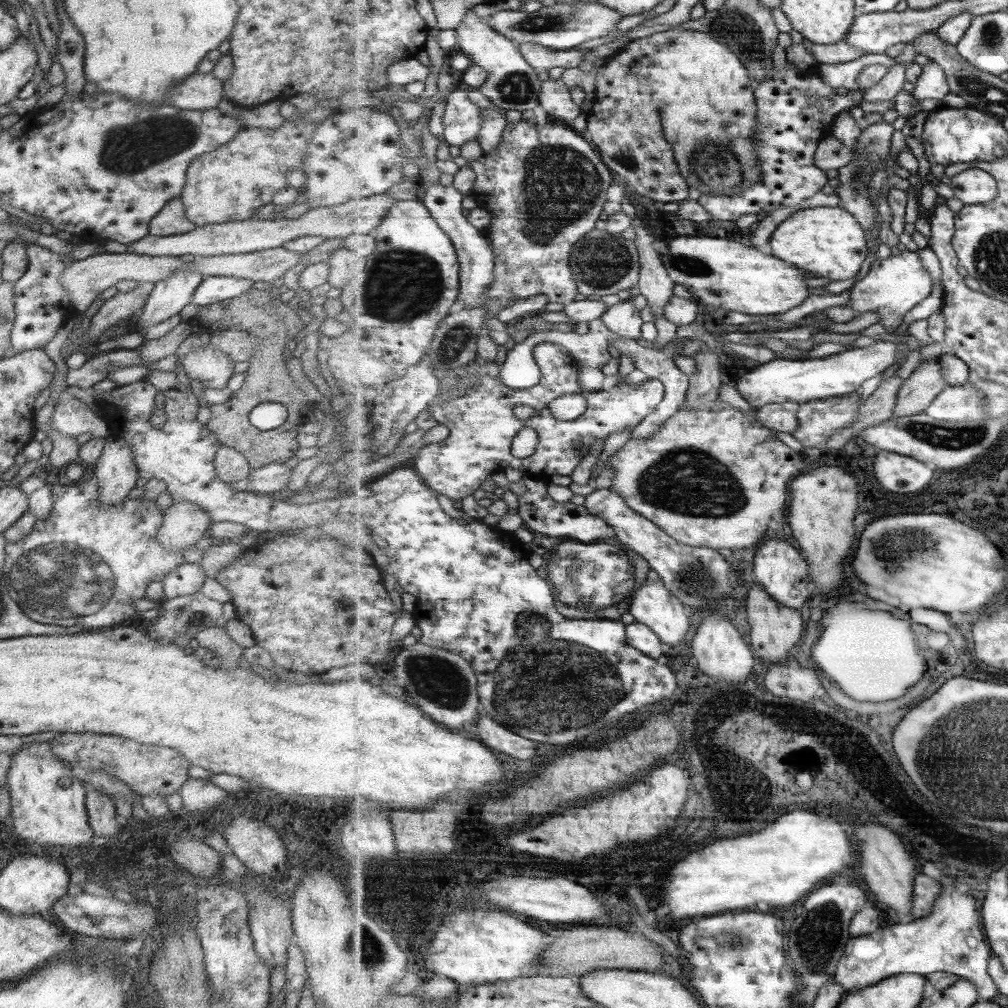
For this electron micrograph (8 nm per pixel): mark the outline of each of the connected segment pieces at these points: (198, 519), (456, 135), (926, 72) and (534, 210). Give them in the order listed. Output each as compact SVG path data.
M190 501L173 502L163 512L163 523L158 540L173 551L183 551L208 534L211 516L202 507Z
M457 89L450 93L444 122L444 137L449 145L461 147L470 140L478 139L485 116L483 108L474 104L466 90Z
M930 61L923 67L923 75L916 84L914 96L917 99L934 99L942 101L951 92L947 70L936 61Z
M521 119L508 125L495 151L468 165L479 176L473 197L479 207L494 217L486 232L496 253L496 272L483 304L490 307L499 300L501 304L516 306L525 298L541 294L548 296L550 302L560 302L565 306L573 303L581 293L570 262L574 247L596 230L596 224L605 218L604 208L610 198L610 188L616 182L602 152L586 134L578 132L570 124L550 119L540 126Z

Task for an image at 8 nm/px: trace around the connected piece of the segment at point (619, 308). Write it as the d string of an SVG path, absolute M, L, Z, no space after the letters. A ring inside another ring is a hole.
M620 301L617 305L611 306L601 319L614 334L643 342L644 316L634 302Z

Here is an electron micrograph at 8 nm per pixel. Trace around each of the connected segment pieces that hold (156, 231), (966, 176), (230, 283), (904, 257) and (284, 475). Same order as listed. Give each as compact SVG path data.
M180 197L170 200L162 211L150 222L149 234L153 236L174 236L196 230L197 226L187 220Z
M980 167L971 168L952 178L951 188L965 205L988 205L1000 197L999 182Z
M210 276L204 279L192 295L192 303L198 306L211 305L227 299L232 301L246 294L252 287L253 281L232 276Z
M906 250L899 256L873 263L870 272L851 290L851 301L846 306L857 310L856 316L864 312L878 313L880 324L895 332L902 318L932 294L934 284L933 272L922 262L918 251Z
M270 463L262 468L250 470L248 479L248 491L261 495L269 495L270 492L278 492L287 488L292 479L292 470L286 463Z

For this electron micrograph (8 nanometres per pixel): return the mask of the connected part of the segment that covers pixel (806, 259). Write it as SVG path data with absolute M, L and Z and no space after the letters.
M830 206L800 210L782 222L772 236L772 248L782 260L790 260L800 268L816 272L818 276L834 278L834 281L855 277L871 253L869 236L858 218L843 207Z

